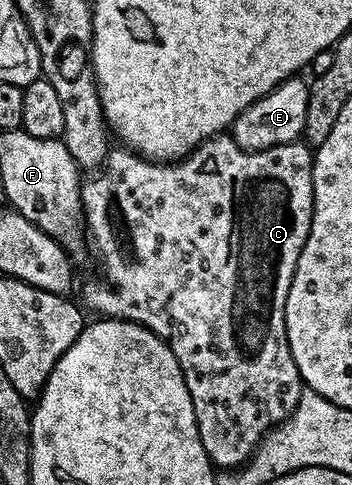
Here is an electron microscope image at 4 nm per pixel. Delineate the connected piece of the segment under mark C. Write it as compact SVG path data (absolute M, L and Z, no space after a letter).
M221 133L214 136L213 139L207 139L205 143L195 147L183 159L171 162L161 163L145 159L143 155L136 154L135 151L127 149L109 150L107 159L102 164L102 170L92 180L85 182L80 188L80 196L84 202L84 226L87 234L92 234L92 243L96 246L96 251L100 254L100 263L104 266L104 275L108 279L104 279L101 283L88 283L84 287L84 303L83 306L89 312L93 311L93 316L103 317L105 319L125 319L131 323L142 325L163 341L166 346L174 353L174 357L178 357L178 365L184 374L186 381L186 389L190 389L190 397L194 401L194 417L198 421L198 433L202 437L202 449L206 449L206 453L210 457L210 461L217 468L220 469L235 469L244 466L245 463L251 459L256 452L256 447L264 440L264 436L272 430L273 427L283 423L284 420L289 419L294 413L294 409L298 405L302 394L302 380L298 373L298 365L294 365L294 357L288 348L288 338L286 337L286 297L290 293L290 281L294 277L294 269L298 265L298 257L302 253L302 245L306 245L306 237L310 233L310 225L312 224L312 157L314 154L313 148L307 142L297 141L294 143L283 143L282 145L274 145L270 149L262 149L261 151L243 151L238 144L236 144L231 137L231 134Z

